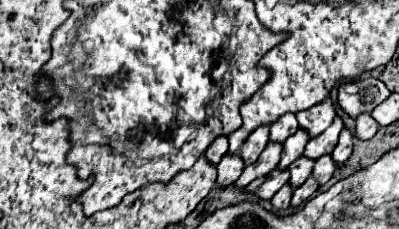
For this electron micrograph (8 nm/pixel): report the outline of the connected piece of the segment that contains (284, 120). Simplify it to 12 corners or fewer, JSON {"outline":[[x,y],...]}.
{"outline":[[284,115],[270,125],[270,141],[284,143],[298,131],[296,117]]}

